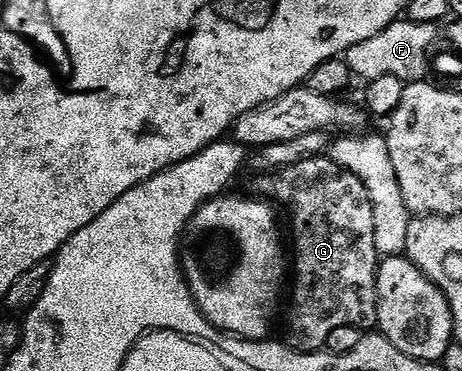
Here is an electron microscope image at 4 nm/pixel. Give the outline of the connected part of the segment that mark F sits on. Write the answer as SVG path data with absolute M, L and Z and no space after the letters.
M407 18L396 20L386 26L382 34L374 34L374 38L358 42L358 46L347 52L346 61L351 75L356 78L361 76L361 81L364 82L387 76L405 82L423 81L430 72L430 53L433 51L432 43L436 40L436 31L438 28L434 24L419 24Z

